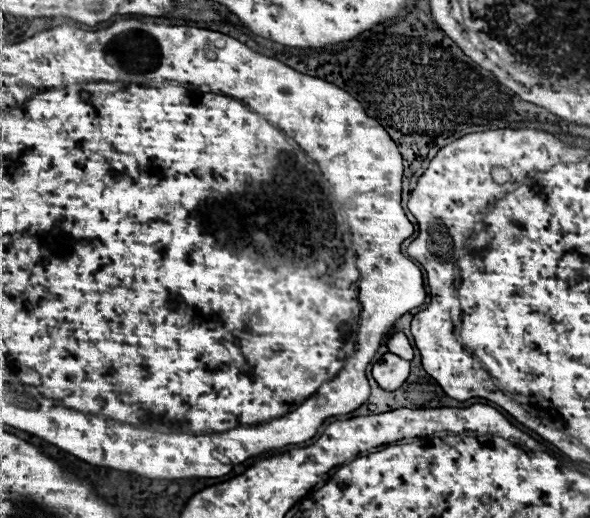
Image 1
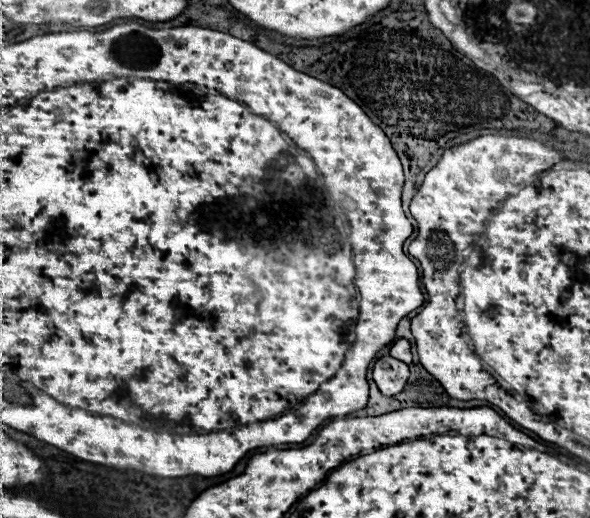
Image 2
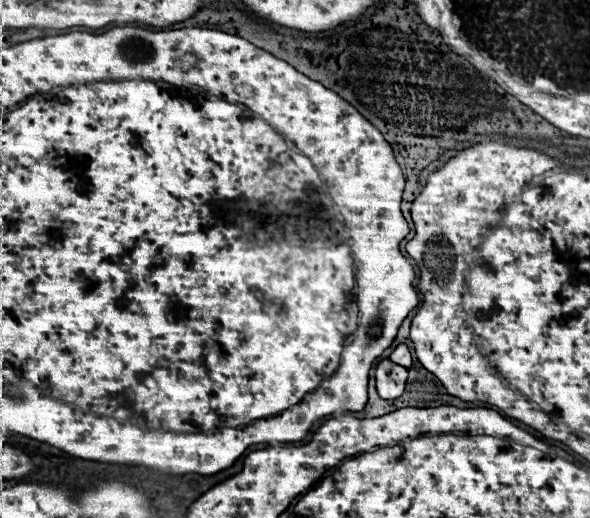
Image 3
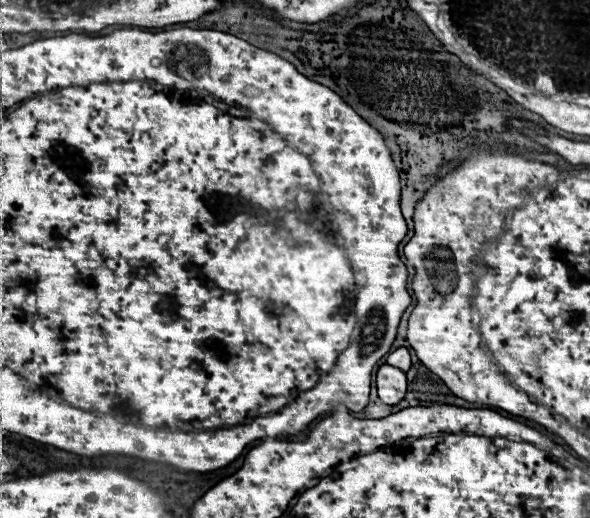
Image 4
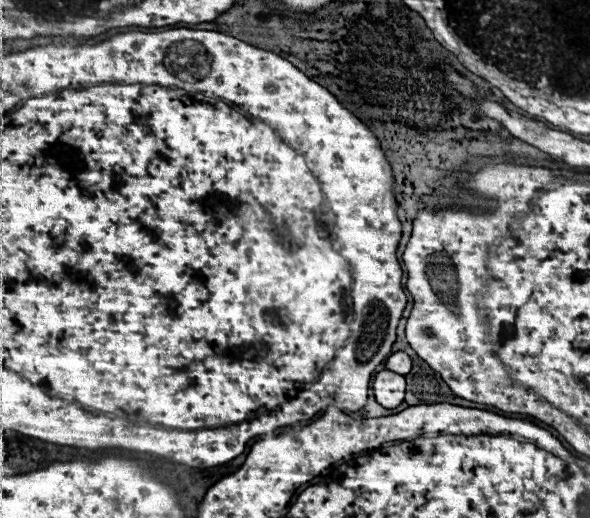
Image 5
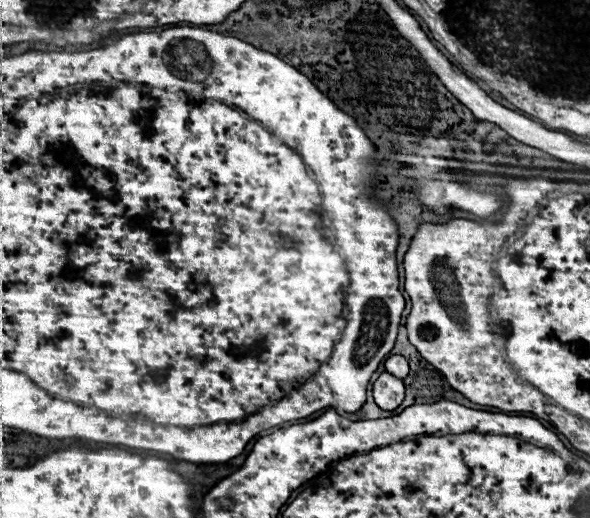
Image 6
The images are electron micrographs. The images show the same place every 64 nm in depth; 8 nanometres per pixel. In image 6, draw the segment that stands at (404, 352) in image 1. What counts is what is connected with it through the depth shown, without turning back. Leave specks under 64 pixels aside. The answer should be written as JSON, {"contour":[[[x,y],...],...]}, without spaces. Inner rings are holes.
{"contour":[[[390,356],[386,360],[386,372],[396,376],[396,378],[406,378],[408,370],[410,370],[408,368],[408,360],[404,356]]]}

